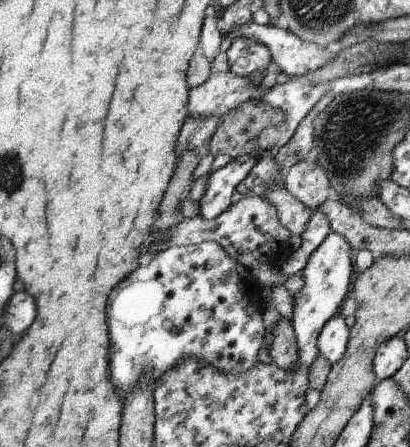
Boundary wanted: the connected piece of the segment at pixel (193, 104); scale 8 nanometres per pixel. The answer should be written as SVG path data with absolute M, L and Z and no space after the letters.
M213 71L206 83L189 90L189 115L220 117L254 97L262 100L269 89L261 89L261 85L261 82L255 84L249 77L240 77L234 72Z

